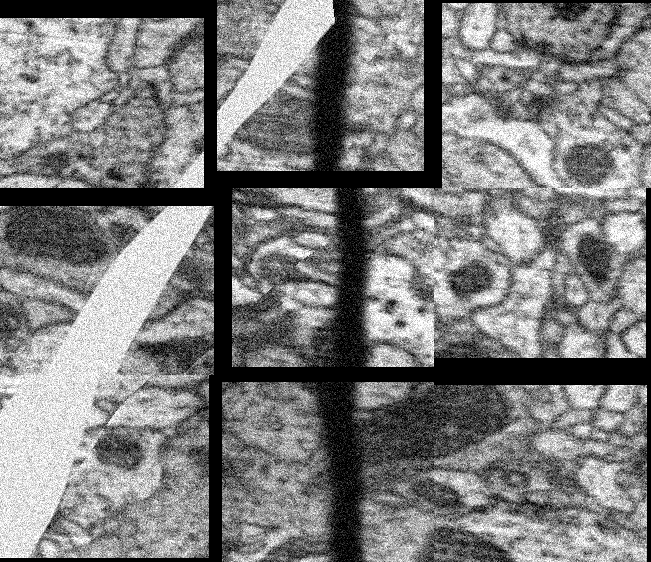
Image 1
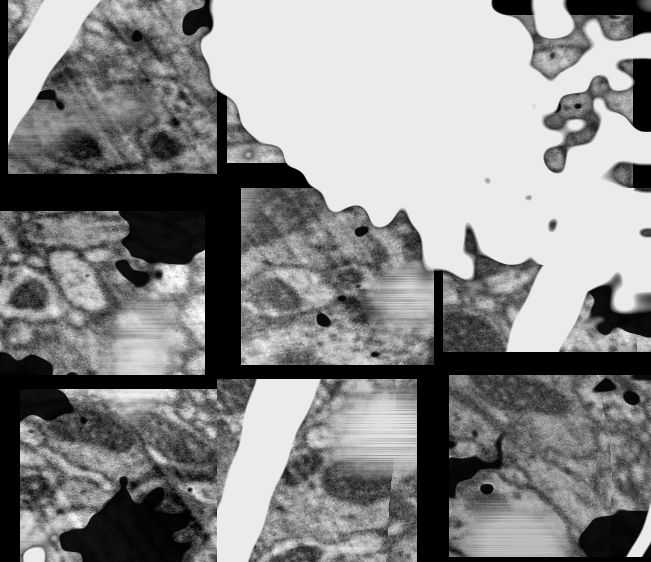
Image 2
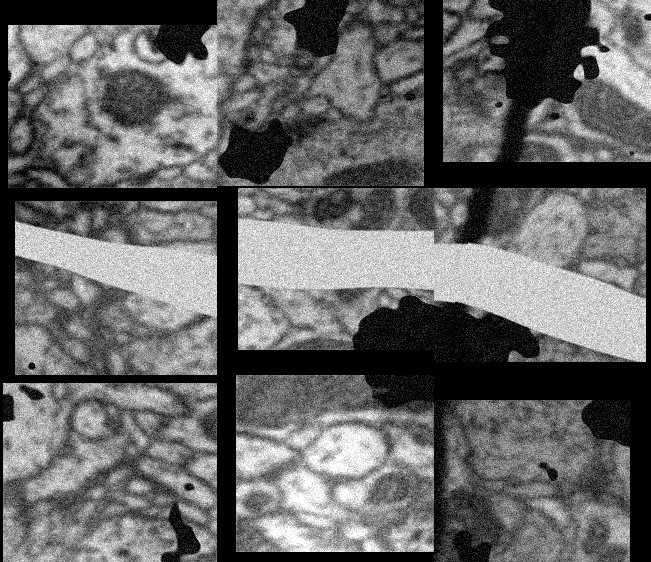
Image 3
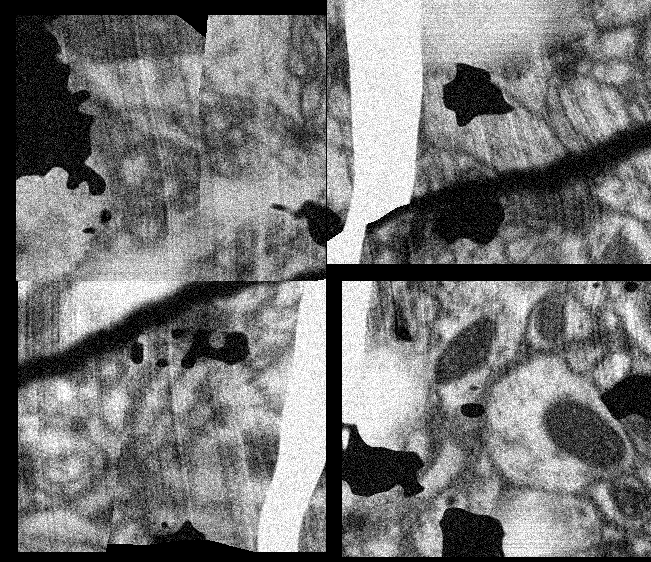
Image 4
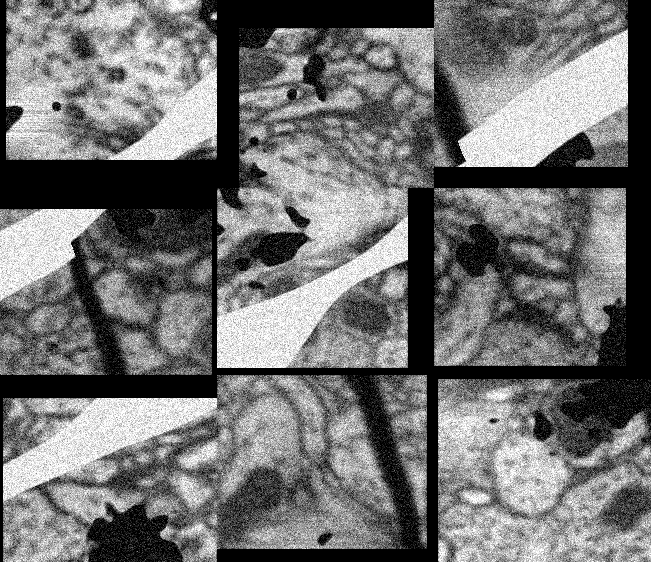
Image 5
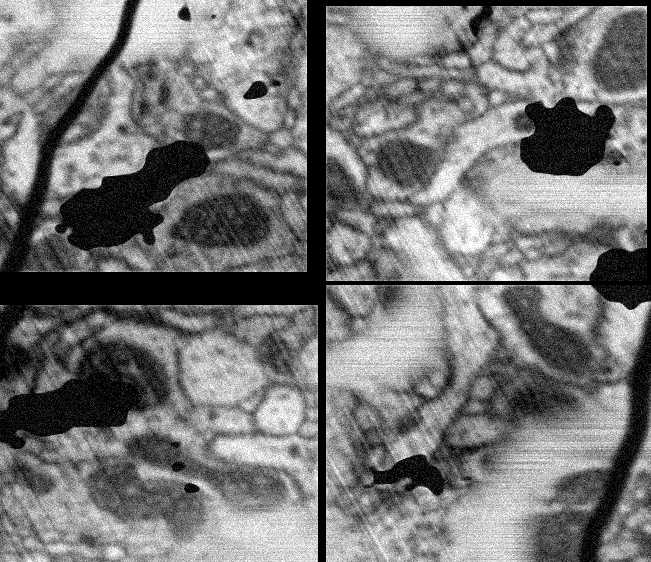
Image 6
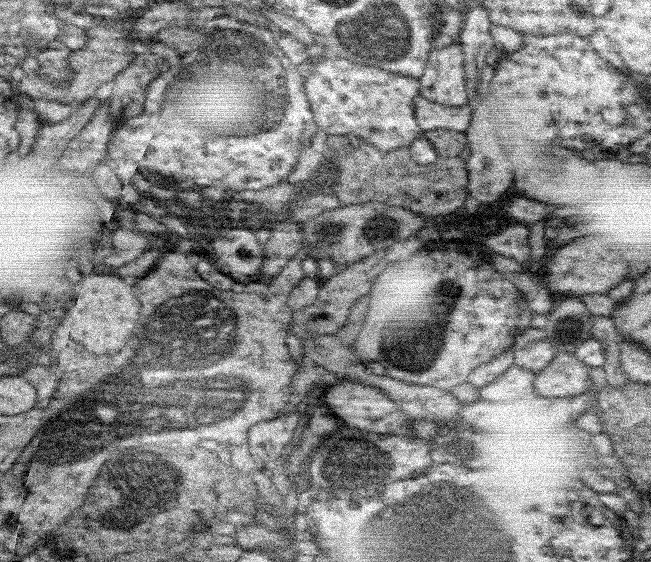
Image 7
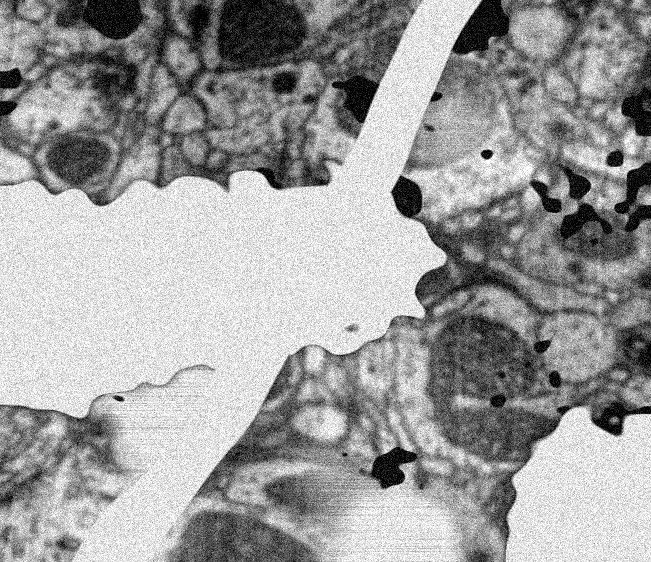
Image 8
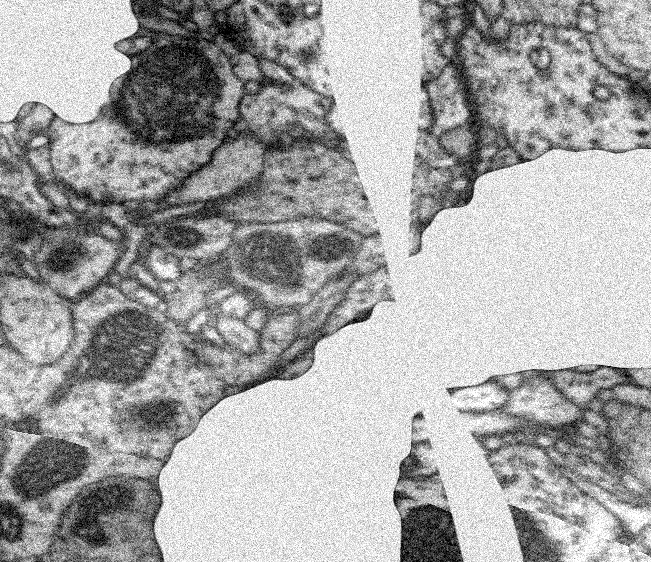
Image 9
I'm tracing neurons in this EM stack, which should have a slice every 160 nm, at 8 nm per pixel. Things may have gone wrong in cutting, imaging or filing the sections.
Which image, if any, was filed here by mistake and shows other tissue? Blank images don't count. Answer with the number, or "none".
4

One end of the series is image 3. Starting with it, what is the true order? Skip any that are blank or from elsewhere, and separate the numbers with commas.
3, 5, 9, 7, 8, 6, 1, 2

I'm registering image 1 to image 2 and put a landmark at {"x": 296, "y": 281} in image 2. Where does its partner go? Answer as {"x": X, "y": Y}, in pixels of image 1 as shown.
{"x": 470, "y": 488}

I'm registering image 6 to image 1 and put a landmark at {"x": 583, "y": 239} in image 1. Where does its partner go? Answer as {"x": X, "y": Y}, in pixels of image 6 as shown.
{"x": 397, "y": 252}

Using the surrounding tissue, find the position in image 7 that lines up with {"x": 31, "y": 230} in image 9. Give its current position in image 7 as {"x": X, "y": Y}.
{"x": 93, "y": 242}

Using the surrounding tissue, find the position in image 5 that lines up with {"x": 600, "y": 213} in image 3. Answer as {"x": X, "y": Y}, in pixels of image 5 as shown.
{"x": 480, "y": 447}

